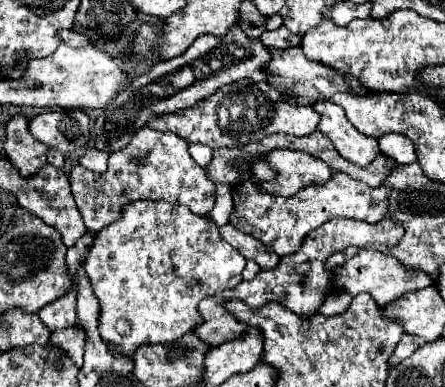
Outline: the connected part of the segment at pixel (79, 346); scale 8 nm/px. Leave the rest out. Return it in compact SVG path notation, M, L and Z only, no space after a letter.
M70 327L66 331L54 331L50 337L50 343L64 349L68 357L76 363L76 367L82 367L82 355L84 355L84 331L82 327Z

